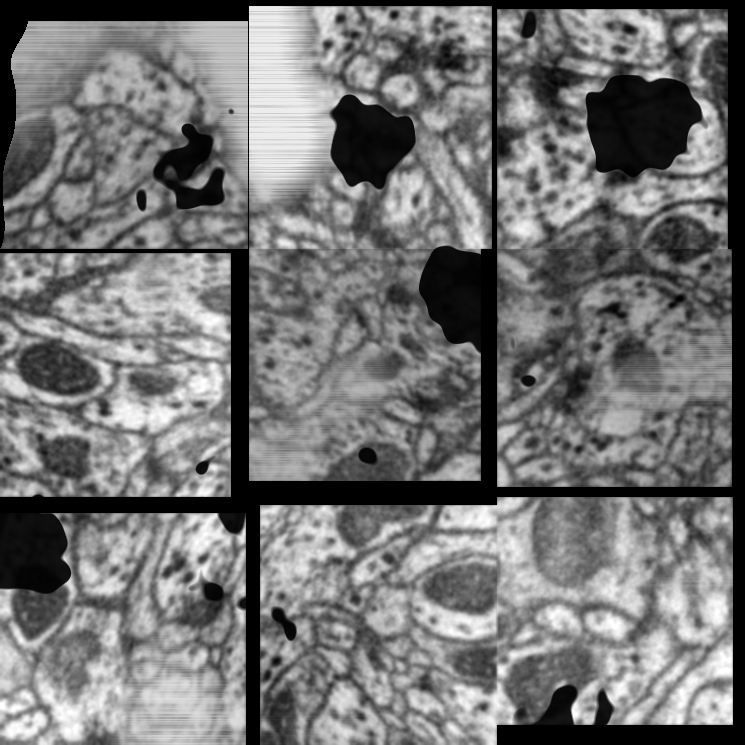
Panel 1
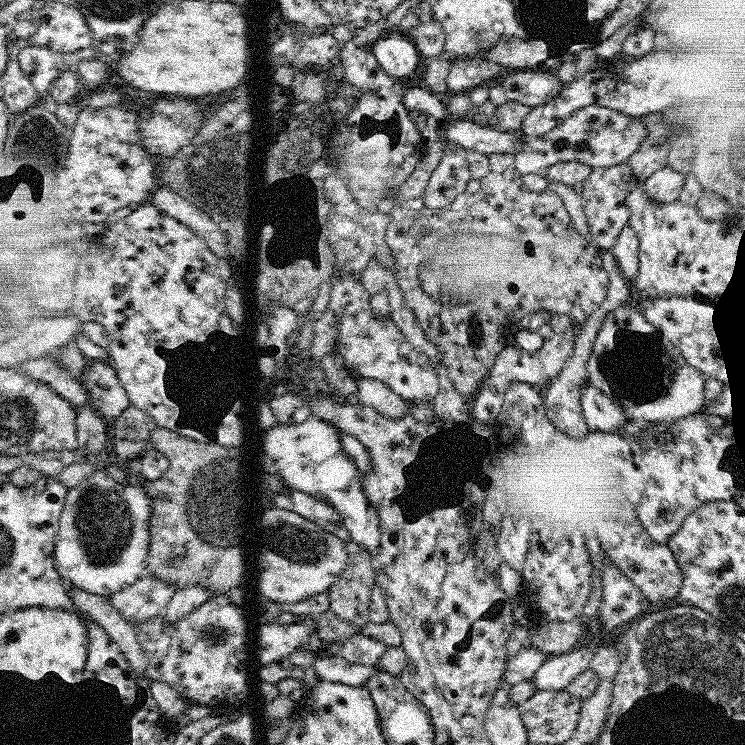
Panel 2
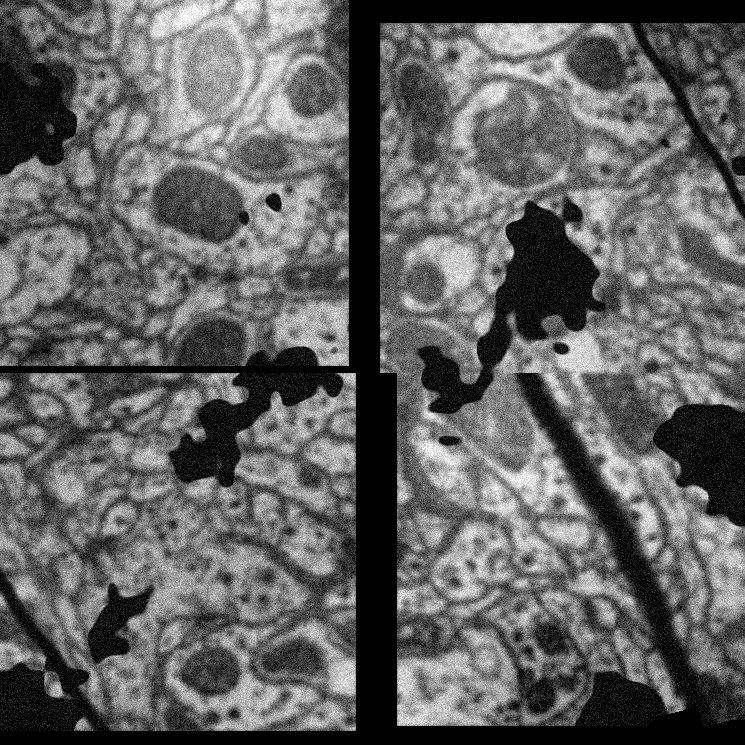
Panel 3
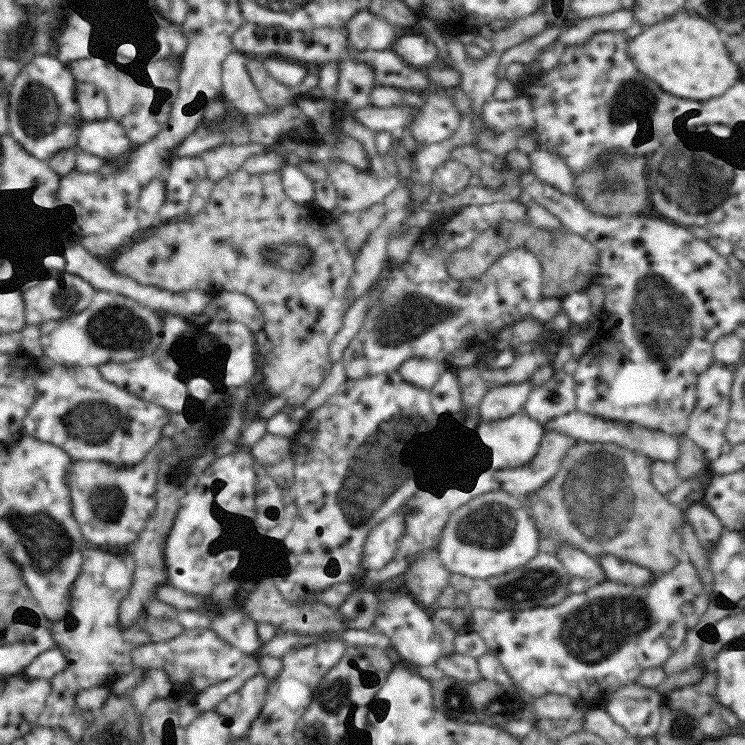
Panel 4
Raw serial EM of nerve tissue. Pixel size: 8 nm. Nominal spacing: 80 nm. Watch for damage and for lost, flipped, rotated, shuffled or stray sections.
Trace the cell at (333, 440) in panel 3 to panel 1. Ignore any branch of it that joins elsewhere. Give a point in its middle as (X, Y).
(73, 201)

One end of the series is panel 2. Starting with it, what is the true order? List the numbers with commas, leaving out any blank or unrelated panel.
2, 1, 4, 3

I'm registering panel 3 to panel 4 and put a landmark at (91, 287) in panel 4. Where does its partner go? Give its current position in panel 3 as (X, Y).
(326, 615)

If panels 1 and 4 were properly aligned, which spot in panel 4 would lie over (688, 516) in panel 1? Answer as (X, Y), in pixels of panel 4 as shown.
(711, 492)

